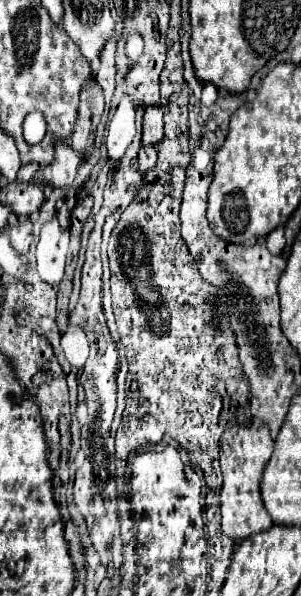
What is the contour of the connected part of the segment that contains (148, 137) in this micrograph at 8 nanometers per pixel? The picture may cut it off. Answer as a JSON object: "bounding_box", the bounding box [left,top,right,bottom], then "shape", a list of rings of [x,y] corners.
{"bounding_box":[143,105,163,145],"shape":[[[147,105],[143,115],[143,145],[157,145],[163,139],[163,109]]]}

